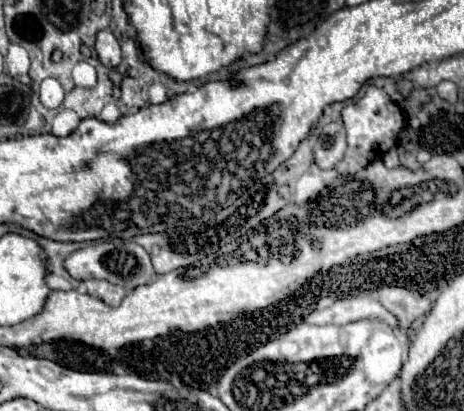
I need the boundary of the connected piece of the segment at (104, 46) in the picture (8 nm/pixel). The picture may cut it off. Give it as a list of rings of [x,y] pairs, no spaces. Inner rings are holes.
[[[103,30],[97,34],[95,52],[99,56],[99,62],[107,68],[117,68],[121,64],[121,48],[111,30]]]

